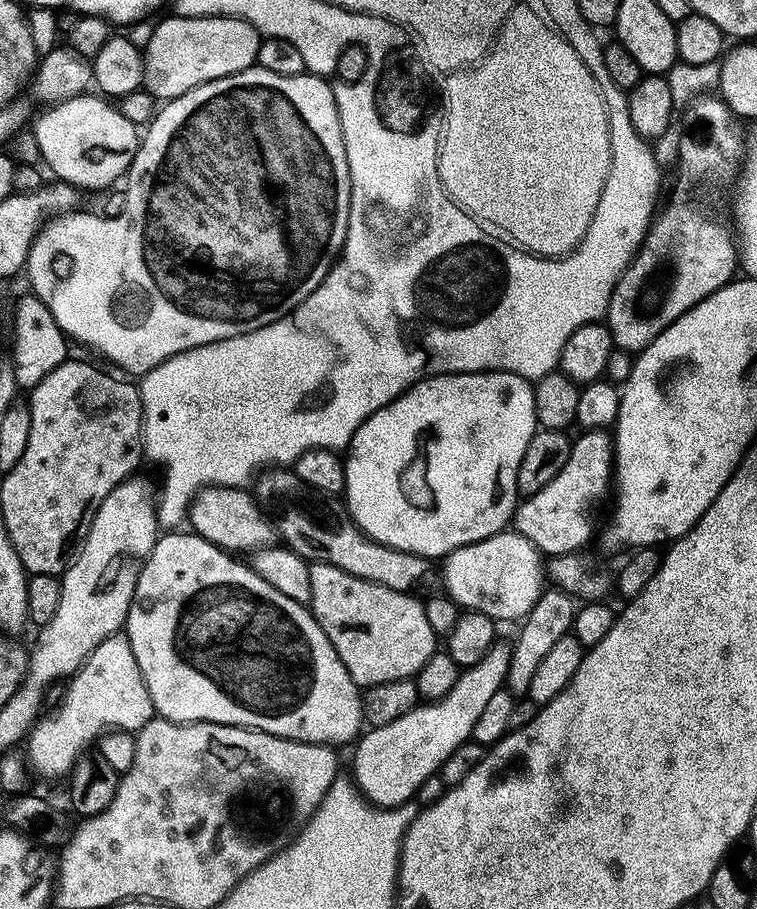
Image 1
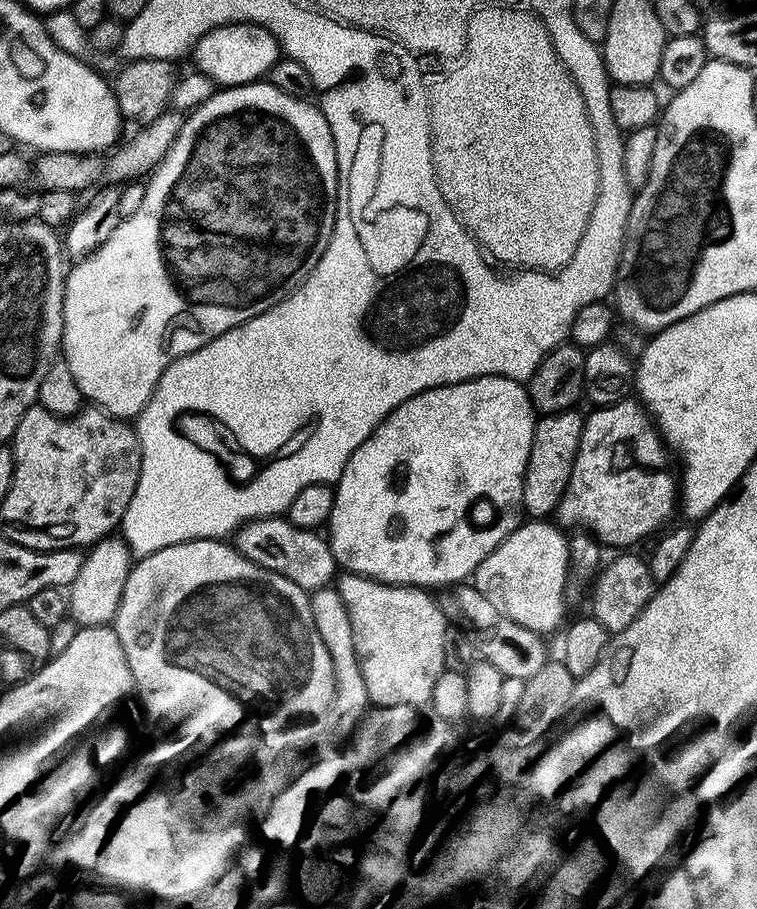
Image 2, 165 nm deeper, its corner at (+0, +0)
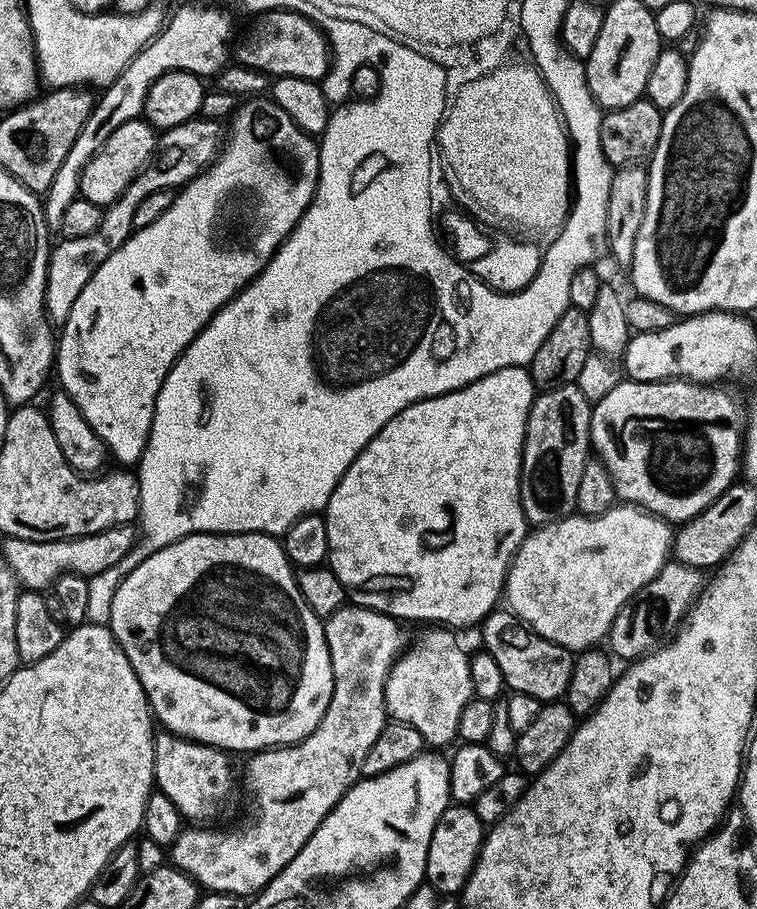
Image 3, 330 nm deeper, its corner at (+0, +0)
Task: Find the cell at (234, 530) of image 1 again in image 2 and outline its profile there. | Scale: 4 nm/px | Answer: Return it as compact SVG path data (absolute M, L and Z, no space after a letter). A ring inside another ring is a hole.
M283 515L267 516L261 520L247 520L245 524L240 525L234 533L234 547L250 562L274 574L282 574L282 578L290 578L294 586L311 594L319 588L329 587L338 572L331 543L320 535L319 531L311 528L294 526Z

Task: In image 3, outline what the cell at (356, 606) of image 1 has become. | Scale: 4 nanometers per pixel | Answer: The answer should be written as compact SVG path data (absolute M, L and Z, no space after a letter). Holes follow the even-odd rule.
M432 626L427 630L429 632L422 633L420 641L413 648L411 645L392 665L384 687L384 707L392 720L414 726L414 730L418 730L418 734L422 734L425 745L436 750L444 750L440 748L446 747L451 740L457 739L456 731L462 718L462 710L466 710L466 706L474 698L470 682L470 656L467 651L464 653L460 649L455 631L444 626Z

